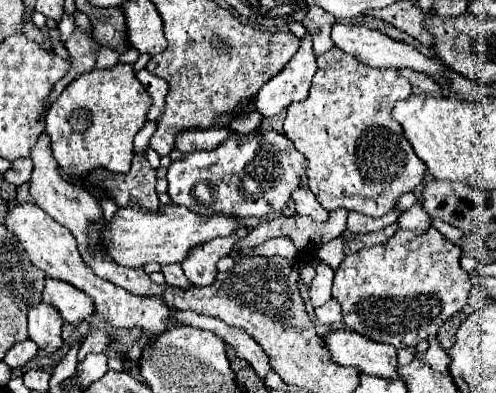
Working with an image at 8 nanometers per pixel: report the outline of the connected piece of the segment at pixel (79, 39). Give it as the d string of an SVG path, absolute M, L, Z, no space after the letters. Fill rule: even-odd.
M79 30L73 32L73 36L69 38L69 42L65 42L65 48L69 52L69 72L55 84L55 90L49 94L49 102L45 104L47 108L59 98L59 94L63 92L63 88L75 80L77 76L91 72L95 66L95 52L99 50L99 44L91 38L91 34L83 34Z

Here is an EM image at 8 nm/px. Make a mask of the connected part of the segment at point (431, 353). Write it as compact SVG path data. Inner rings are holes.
M437 335L432 336L428 340L430 346L427 351L422 354L413 354L414 358L426 361L435 371L442 374L449 374L450 358L441 348Z

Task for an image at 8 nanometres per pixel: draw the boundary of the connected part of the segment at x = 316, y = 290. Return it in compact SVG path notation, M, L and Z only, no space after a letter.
M319 262L315 270L317 270L317 276L311 282L309 298L311 298L311 304L317 308L317 306L325 304L331 298L331 286L333 286L333 274L335 272L325 262Z

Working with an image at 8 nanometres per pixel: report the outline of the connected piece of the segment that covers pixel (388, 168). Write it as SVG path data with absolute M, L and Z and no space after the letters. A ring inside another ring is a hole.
M333 48L327 54L319 56L317 58L317 66L319 66L319 70L317 70L317 74L313 78L313 86L311 86L311 92L309 92L309 98L305 102L295 102L295 104L291 104L287 108L287 118L285 118L285 128L283 128L285 130L285 136L305 156L305 160L307 160L307 186L309 186L309 190L315 194L317 202L325 210L335 210L335 206L345 206L345 210L357 210L357 212L367 214L367 216L383 216L383 214L387 214L389 208L393 208L397 204L397 200L399 200L401 194L415 190L415 186L421 184L423 178L425 178L425 174L427 174L425 164L423 162L417 162L417 156L413 154L413 148L409 146L407 138L403 136L403 130L401 130L399 122L395 122L393 116L391 116L391 110L393 110L395 102L411 96L411 84L409 84L407 78L399 76L395 68L371 68L371 66L367 66L363 62L357 62L357 58L345 54L339 48Z

